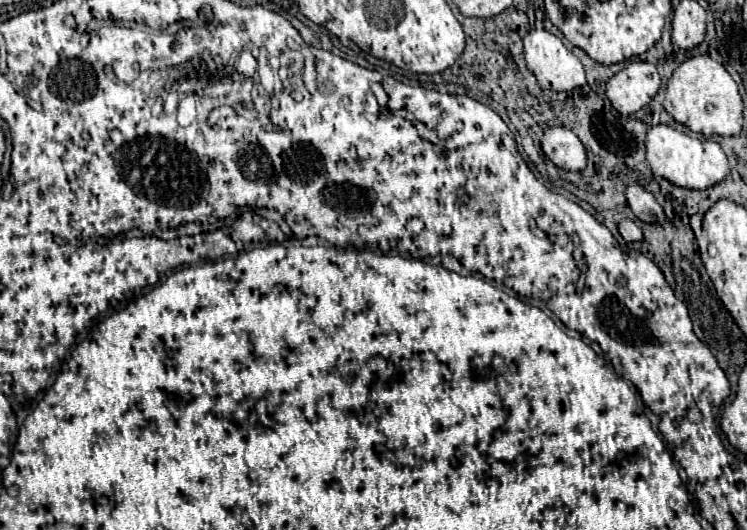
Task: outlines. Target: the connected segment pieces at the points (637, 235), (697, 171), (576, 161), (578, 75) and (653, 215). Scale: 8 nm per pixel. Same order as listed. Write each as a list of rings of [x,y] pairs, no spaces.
[[[628,219],[618,225],[618,231],[620,231],[620,235],[622,235],[622,239],[626,243],[636,243],[636,241],[642,241],[644,239],[642,229],[634,221],[628,221]]]
[[[654,125],[646,133],[646,159],[654,175],[668,179],[678,187],[708,189],[720,183],[728,173],[730,165],[722,147],[708,137],[690,137],[668,125]]]
[[[548,127],[542,135],[544,155],[560,169],[582,171],[586,167],[586,149],[566,127]]]
[[[534,29],[524,37],[524,57],[526,57],[528,69],[536,75],[540,87],[544,87],[544,89],[572,91],[574,87],[580,87],[586,83],[584,67],[582,67],[580,59],[572,51],[568,51],[556,35],[548,33],[546,29]]]
[[[628,185],[624,189],[632,213],[644,223],[664,223],[664,211],[650,191],[640,185]]]

